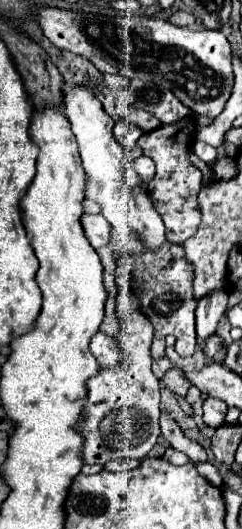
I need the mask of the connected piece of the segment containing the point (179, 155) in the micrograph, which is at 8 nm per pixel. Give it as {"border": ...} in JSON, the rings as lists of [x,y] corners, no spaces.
{"border":[[[188,115],[176,123],[158,127],[150,133],[142,133],[138,139],[138,147],[156,163],[156,175],[148,183],[150,197],[154,201],[154,209],[160,213],[166,225],[166,239],[170,243],[184,245],[200,225],[200,207],[198,193],[202,189],[202,171],[192,165],[192,135],[196,129],[196,115]]]}

